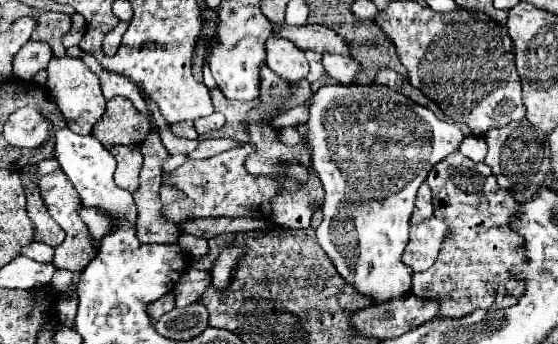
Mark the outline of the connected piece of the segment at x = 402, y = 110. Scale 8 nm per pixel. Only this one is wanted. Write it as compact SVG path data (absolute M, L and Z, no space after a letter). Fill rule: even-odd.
M341 84L323 86L323 88L319 88L319 92L313 92L307 102L309 102L309 122L307 124L299 124L297 130L299 130L299 134L305 136L305 142L307 142L307 146L313 152L313 166L315 166L315 170L317 170L321 182L323 182L323 188L325 188L325 202L321 206L325 218L323 218L323 222L317 228L317 240L319 240L321 248L333 260L337 272L359 294L363 294L367 298L373 298L373 302L389 302L389 300L407 296L411 292L411 274L413 274L413 270L407 264L403 264L401 256L403 256L403 250L405 250L405 246L409 242L409 220L411 220L411 212L413 212L413 206L415 206L415 196L417 196L417 190L419 190L421 182L427 178L429 170L439 160L443 160L451 152L459 150L459 144L463 140L463 134L461 134L459 126L451 124L451 122L437 120L437 116L429 108L415 104L413 100L409 100L407 96L403 96L397 90L391 90L387 86L377 86L377 84L371 84L371 86L361 86L361 84L353 84L353 86L341 86Z

